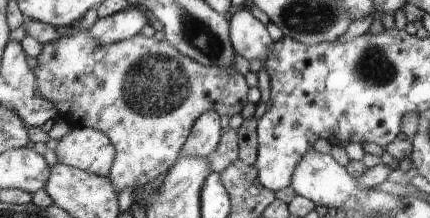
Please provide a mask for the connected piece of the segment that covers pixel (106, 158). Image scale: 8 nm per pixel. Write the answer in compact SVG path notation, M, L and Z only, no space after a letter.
M74 127L58 140L54 150L58 162L89 171L96 175L108 175L116 158L112 139L93 127Z

